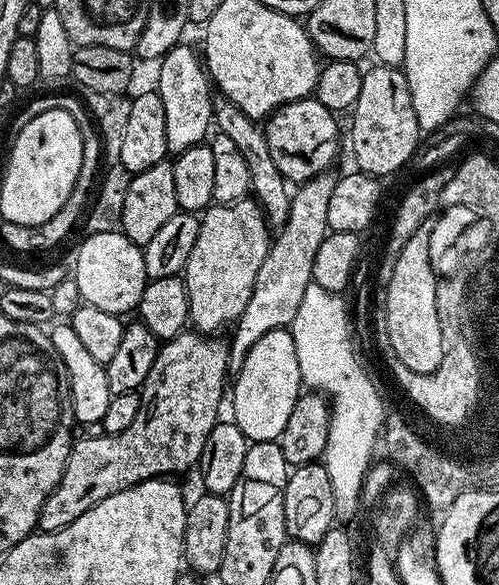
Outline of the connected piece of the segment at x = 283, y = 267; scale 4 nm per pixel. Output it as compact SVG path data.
M330 171L315 175L311 180L300 182L296 186L287 223L278 232L281 234L272 238L263 259L263 267L259 267L259 275L255 275L251 299L247 299L243 315L232 326L233 341L228 342L230 374L236 375L240 371L251 347L263 335L267 335L267 331L292 326L295 314L299 311L299 303L307 292L307 287L313 284L315 254L319 252L323 239L331 232L327 223L327 210L337 178L338 174Z

